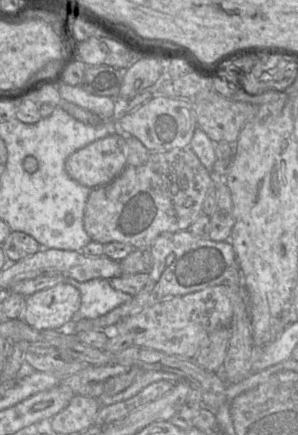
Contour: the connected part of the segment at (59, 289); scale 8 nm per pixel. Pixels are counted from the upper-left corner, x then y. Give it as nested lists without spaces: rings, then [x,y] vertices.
[[[61,283],[26,297],[22,320],[37,330],[62,330],[71,325],[74,314],[81,306],[79,291],[71,284]]]

